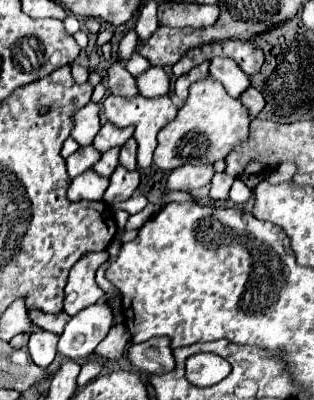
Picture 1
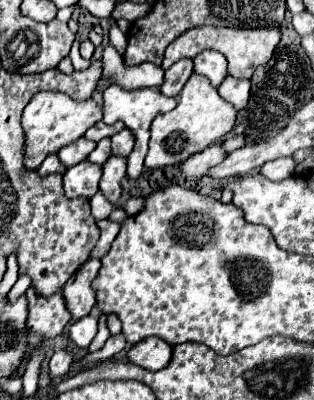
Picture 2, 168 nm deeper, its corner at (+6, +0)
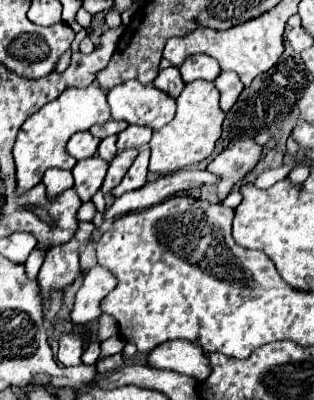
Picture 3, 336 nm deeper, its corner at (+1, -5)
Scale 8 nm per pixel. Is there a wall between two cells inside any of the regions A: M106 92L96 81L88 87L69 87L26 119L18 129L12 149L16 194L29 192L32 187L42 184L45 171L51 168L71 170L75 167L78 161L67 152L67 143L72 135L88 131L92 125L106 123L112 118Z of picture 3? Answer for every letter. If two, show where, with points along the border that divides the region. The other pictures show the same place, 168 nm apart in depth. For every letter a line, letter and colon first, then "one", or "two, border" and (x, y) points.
A: one

